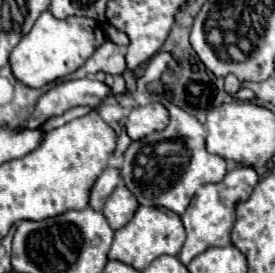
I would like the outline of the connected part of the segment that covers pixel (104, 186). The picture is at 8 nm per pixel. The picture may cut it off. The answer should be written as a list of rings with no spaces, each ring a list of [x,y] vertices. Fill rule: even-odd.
[[[107,167],[99,179],[95,181],[93,189],[91,189],[91,201],[89,201],[89,207],[95,209],[95,211],[101,211],[107,197],[113,193],[113,189],[121,183],[121,171],[119,169],[113,169],[113,167]]]

